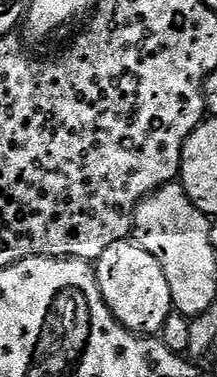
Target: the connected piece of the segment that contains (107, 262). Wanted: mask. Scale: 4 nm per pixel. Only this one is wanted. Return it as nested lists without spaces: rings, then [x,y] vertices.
[[[121,239],[116,241],[116,245],[108,245],[108,249],[104,249],[96,261],[96,270],[100,293],[116,321],[137,336],[157,336],[174,306],[168,277],[164,277],[160,261],[156,261],[152,253],[140,249],[138,243]]]

